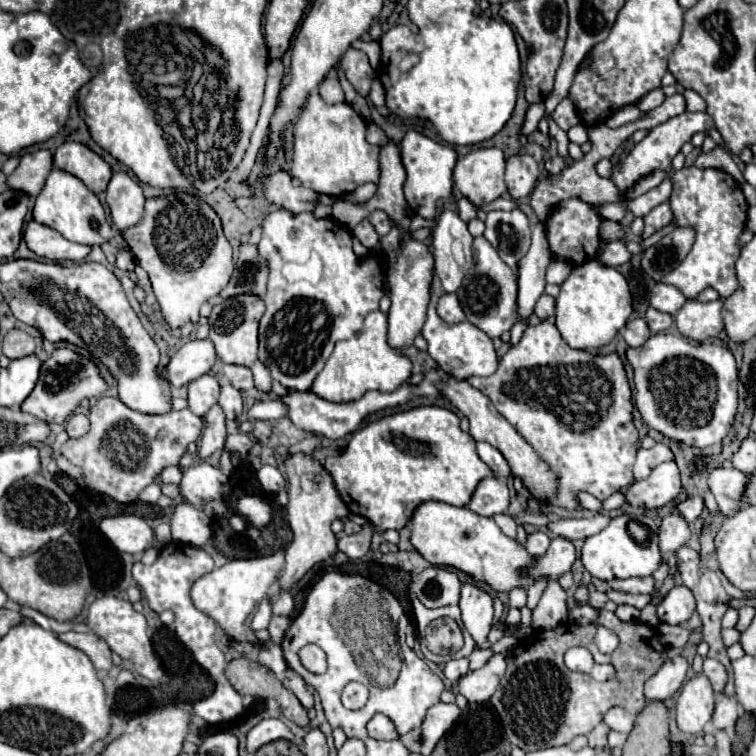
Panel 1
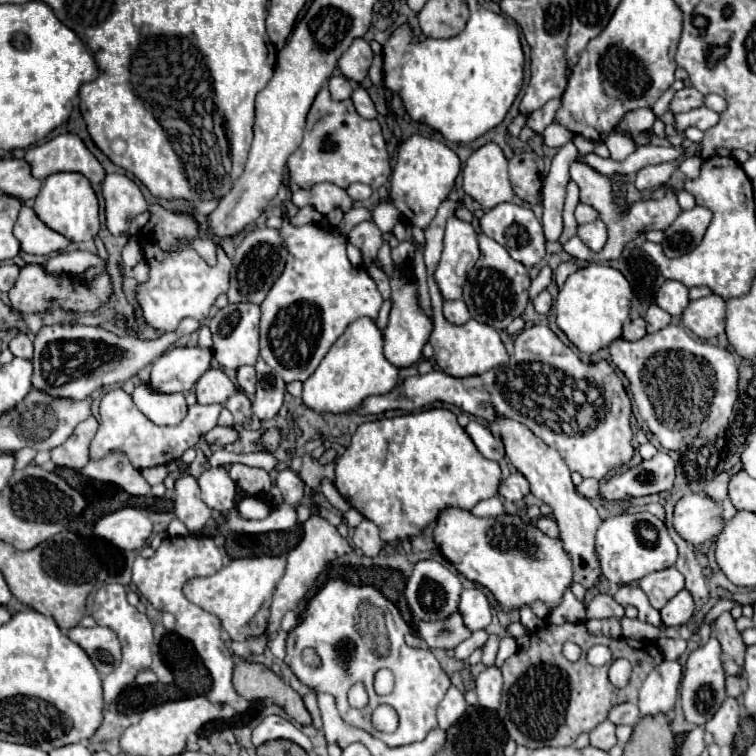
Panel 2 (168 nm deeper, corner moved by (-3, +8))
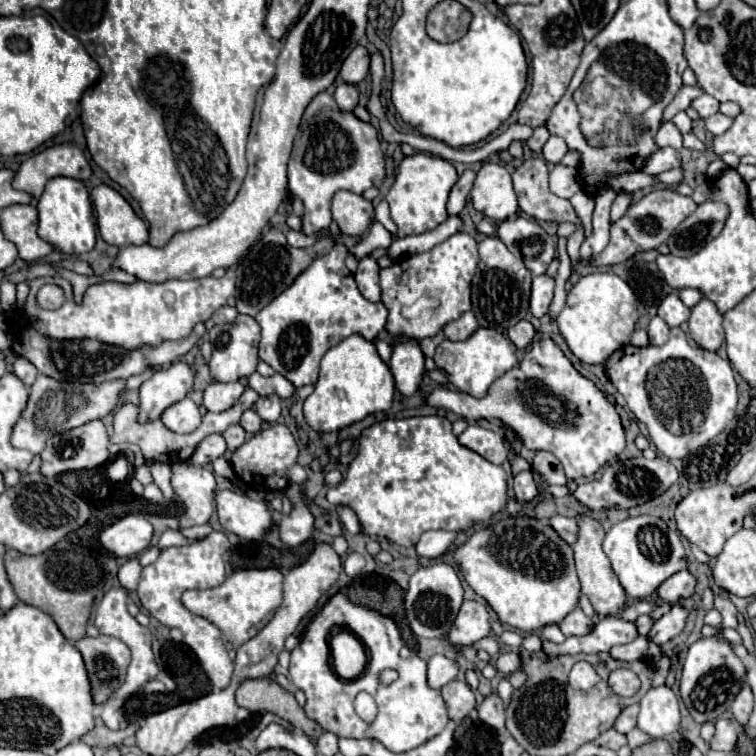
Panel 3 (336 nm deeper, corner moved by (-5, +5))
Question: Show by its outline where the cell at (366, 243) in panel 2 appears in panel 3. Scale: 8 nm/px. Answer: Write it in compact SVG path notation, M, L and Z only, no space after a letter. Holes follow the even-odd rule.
M366 255L360 259L358 263L358 271L356 271L356 283L360 293L368 299L368 301L380 301L382 299L382 289L380 289L380 265L374 257Z

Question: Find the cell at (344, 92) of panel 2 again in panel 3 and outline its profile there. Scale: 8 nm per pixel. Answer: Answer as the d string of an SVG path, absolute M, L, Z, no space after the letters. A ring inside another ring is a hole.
M340 83L334 91L334 99L340 105L340 109L344 111L352 111L358 103L358 89L350 83Z

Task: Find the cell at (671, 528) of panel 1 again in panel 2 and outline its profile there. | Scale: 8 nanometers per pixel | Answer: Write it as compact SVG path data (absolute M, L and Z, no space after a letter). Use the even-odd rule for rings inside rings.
M704 492L686 494L676 502L672 528L692 546L716 540L724 530L724 524L722 504Z

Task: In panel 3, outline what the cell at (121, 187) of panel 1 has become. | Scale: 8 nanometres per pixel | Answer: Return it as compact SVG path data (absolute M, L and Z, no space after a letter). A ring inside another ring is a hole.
M98 185L92 189L92 201L96 209L98 229L110 245L144 245L148 241L148 229L136 215L132 205L110 185Z

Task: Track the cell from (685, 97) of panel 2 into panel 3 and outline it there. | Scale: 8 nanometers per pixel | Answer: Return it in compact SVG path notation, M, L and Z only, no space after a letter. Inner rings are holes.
M708 93L696 97L696 99L690 103L690 107L696 109L702 119L704 119L704 117L710 117L710 115L714 115L714 113L718 113L718 105L720 105L720 103L718 103L712 95L708 95Z

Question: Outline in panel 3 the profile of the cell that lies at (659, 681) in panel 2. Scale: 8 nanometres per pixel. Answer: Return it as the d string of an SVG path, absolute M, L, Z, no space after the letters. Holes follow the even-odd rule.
M668 685L652 687L640 701L638 727L650 737L666 737L668 733L678 731L680 709L678 697Z

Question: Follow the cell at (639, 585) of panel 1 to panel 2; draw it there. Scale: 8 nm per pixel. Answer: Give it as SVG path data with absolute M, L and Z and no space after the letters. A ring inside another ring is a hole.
M666 568L644 576L638 586L646 592L650 604L660 610L672 596L676 596L684 588L684 576L676 568Z

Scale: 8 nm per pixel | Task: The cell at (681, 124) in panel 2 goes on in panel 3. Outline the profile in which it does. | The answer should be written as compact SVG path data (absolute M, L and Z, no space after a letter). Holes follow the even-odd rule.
M714 113L712 117L704 119L704 125L706 125L706 131L710 131L712 135L720 135L732 125L732 117L726 117L722 113Z

